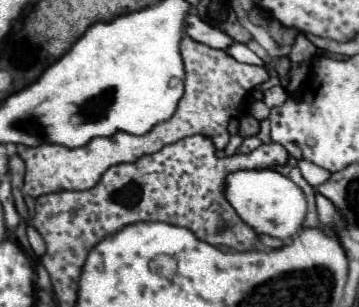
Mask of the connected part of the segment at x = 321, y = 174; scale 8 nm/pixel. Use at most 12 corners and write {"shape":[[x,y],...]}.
{"shape":[[300,160],[304,180],[310,186],[320,186],[330,178],[324,168]]}

